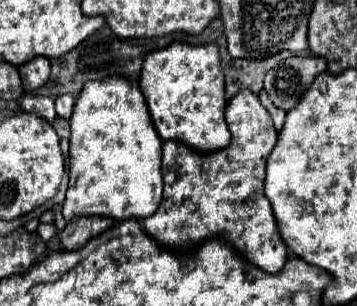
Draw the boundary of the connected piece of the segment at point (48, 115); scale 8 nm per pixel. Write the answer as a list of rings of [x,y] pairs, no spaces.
[[[23,96],[19,102],[21,102],[23,110],[35,112],[37,116],[45,118],[47,122],[53,122],[57,118],[55,108],[53,108],[53,100],[47,96]]]

